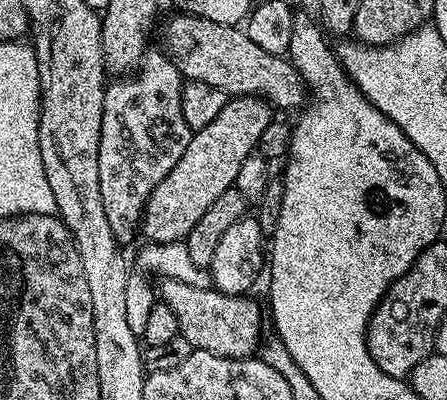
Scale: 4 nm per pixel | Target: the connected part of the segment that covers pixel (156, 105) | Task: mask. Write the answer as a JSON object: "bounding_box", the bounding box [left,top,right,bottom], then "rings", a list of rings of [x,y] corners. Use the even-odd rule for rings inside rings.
{"bounding_box":[98,50,193,242],"rings":[[[160,50],[152,51],[145,51],[144,61],[131,76],[113,79],[104,90],[102,134],[98,142],[98,186],[102,190],[106,222],[110,222],[110,230],[114,230],[120,242],[141,231],[144,207],[154,186],[158,186],[174,166],[178,166],[178,158],[182,158],[193,134],[182,114],[182,90],[186,81],[168,55]]]}

